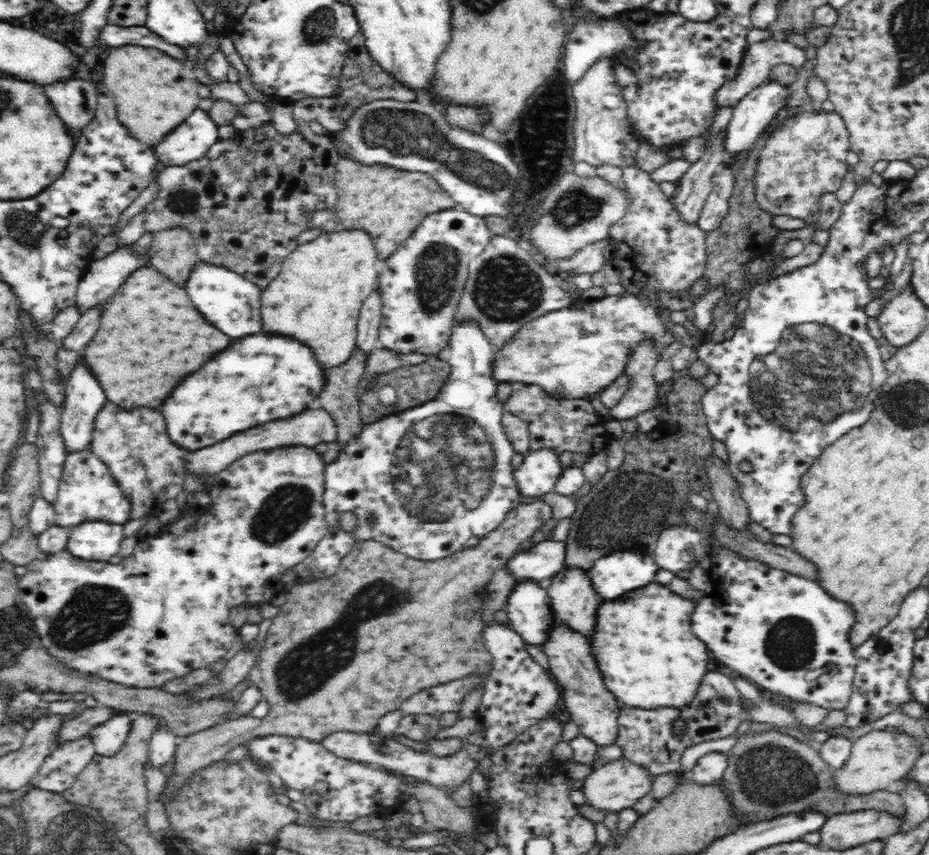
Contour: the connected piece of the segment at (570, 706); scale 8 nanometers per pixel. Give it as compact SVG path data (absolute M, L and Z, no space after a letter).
M557 624L552 639L544 646L543 651L549 657L550 672L554 674L554 678L563 690L561 704L568 718L576 722L583 737L591 740L597 749L616 745L616 740L619 738L619 716L622 705L608 690L598 656L592 652L588 640Z

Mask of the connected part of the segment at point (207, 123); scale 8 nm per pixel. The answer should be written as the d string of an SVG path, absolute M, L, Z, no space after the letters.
M196 107L190 111L190 114L186 116L186 120L182 124L178 124L176 128L173 128L164 136L157 145L154 145L155 155L157 156L158 163L161 165L180 165L186 164L186 162L198 160L208 152L208 148L218 142L218 126L212 122L209 114Z

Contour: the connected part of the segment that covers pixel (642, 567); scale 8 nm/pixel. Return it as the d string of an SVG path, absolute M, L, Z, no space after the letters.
M618 552L618 554L609 554L603 556L594 562L586 574L590 576L592 588L598 592L602 600L618 600L618 596L626 596L650 582L654 582L658 572L658 565L646 554L636 554L636 552Z

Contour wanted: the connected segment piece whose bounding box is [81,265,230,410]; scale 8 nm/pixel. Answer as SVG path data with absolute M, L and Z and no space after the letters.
M140 265L133 268L126 276L126 281L117 288L106 300L106 304L100 310L100 328L96 336L92 338L92 344L88 344L82 352L82 364L94 374L94 378L104 388L104 394L108 402L114 406L120 406L122 410L132 408L160 408L164 400L172 394L172 390L178 386L184 376L196 372L202 364L206 364L218 350L224 350L230 344L230 340L216 332L190 304L190 298L186 292L172 282L164 279L150 265Z

